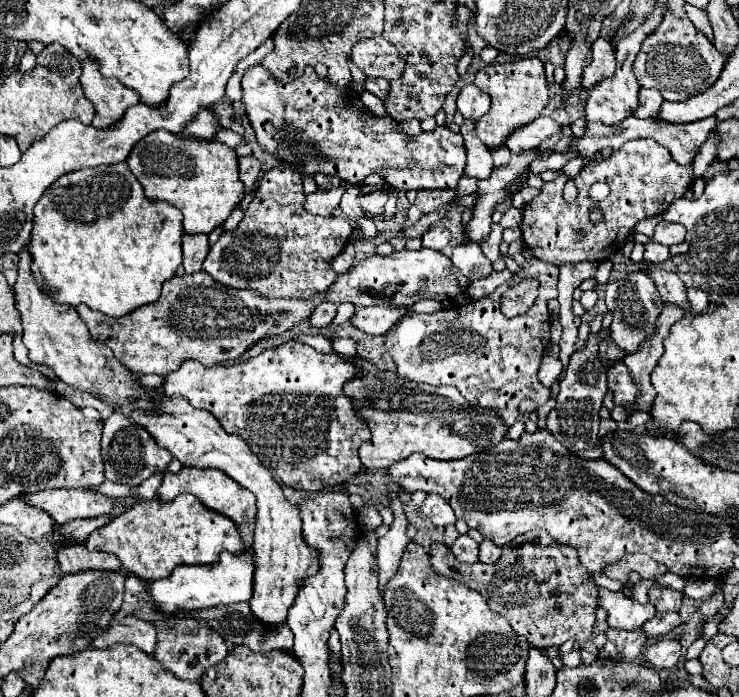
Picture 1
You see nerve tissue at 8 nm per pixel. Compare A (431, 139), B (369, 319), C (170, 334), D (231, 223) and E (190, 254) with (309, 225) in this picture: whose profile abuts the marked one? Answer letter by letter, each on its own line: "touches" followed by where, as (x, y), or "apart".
A: touches (292, 167)
B: apart
C: touches (258, 294)
D: touches (236, 226)
E: touches (205, 257)

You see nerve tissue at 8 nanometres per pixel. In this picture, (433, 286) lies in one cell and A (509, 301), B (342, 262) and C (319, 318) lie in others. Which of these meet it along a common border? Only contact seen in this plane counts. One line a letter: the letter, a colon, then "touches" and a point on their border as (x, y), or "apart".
A: apart
B: touches (346, 272)
C: touches (331, 301)

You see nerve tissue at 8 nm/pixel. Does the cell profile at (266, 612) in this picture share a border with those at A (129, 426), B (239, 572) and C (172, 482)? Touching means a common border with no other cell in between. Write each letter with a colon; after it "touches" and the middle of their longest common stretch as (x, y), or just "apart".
A: touches (153, 437)
B: touches (252, 575)
C: touches (234, 481)

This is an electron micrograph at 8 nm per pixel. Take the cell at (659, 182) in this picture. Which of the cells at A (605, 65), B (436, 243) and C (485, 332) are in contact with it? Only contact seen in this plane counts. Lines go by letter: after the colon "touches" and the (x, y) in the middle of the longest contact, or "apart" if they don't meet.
A: apart
B: apart
C: touches (545, 261)

